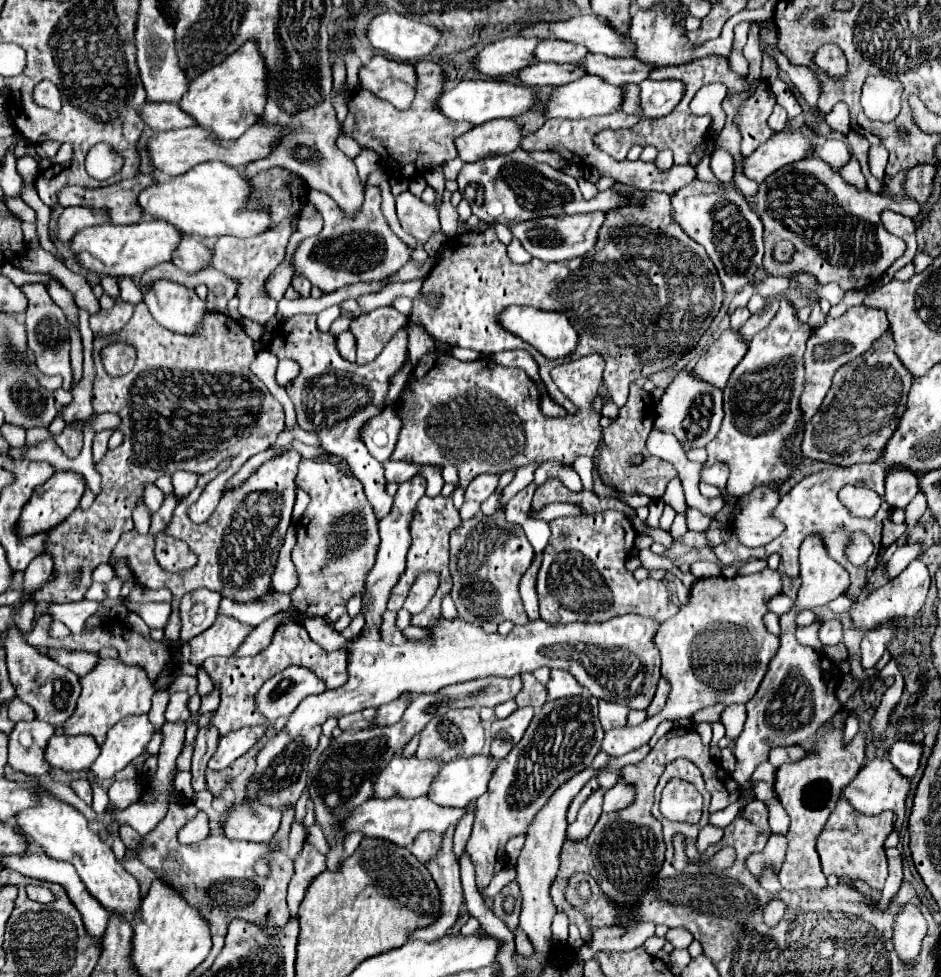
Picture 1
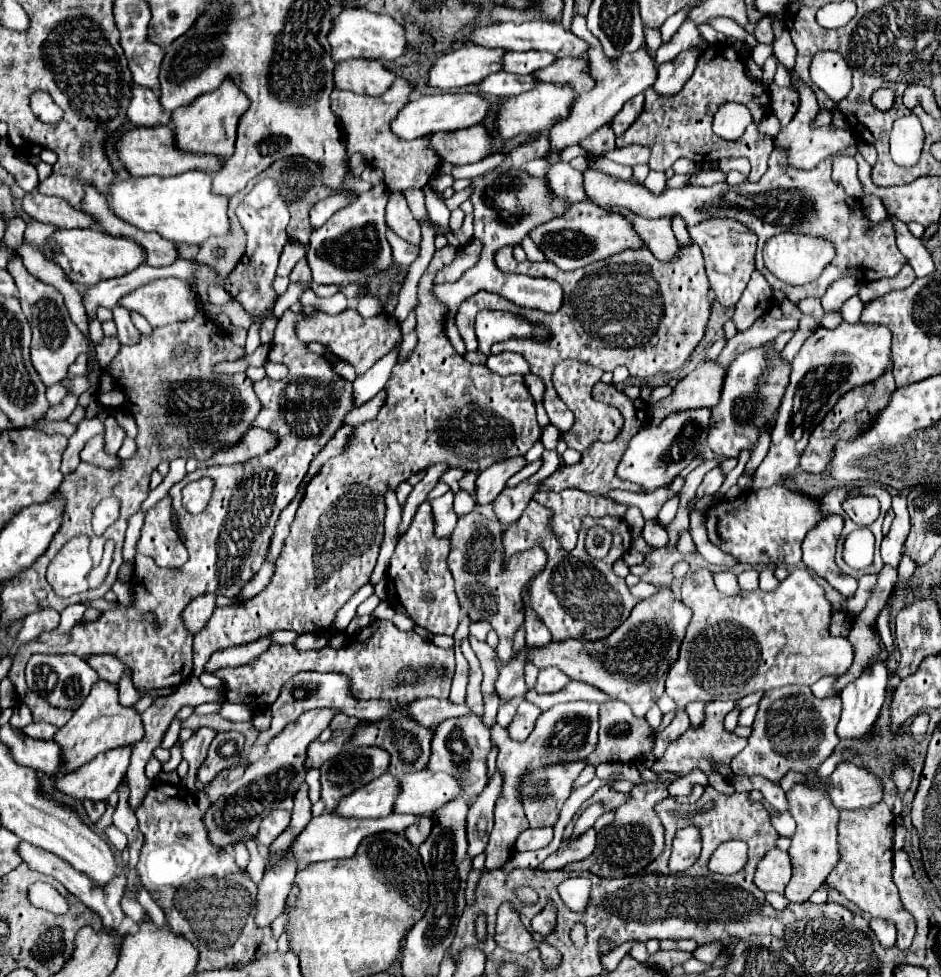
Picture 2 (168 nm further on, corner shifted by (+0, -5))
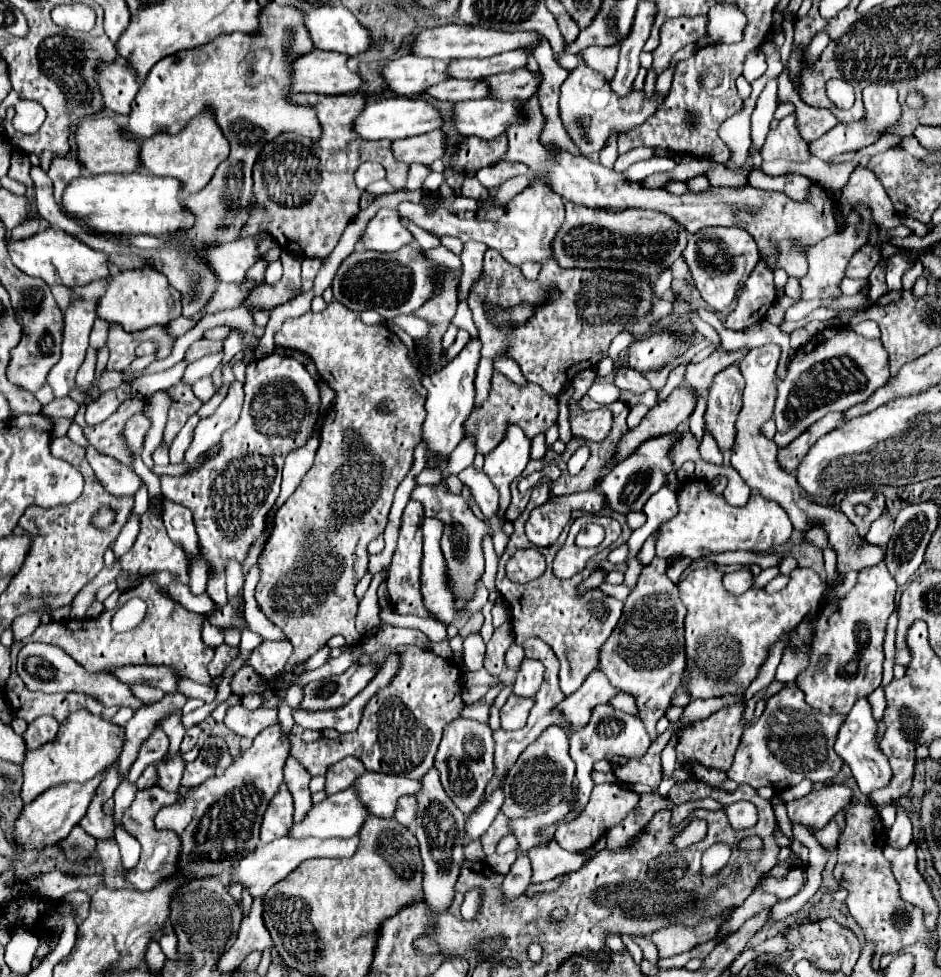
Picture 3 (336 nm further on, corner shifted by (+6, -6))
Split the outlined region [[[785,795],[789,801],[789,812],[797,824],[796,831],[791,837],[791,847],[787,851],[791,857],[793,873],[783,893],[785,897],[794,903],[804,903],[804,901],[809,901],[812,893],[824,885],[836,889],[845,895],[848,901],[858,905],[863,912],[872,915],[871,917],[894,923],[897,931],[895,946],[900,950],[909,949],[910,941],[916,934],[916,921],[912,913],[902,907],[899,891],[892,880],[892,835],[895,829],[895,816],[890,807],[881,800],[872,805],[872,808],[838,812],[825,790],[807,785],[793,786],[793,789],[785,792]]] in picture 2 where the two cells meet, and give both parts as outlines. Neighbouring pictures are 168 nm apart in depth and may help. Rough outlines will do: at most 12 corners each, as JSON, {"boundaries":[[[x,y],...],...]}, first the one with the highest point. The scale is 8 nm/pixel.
{"boundaries":[[[785,792],[796,831],[783,893],[804,903],[839,861],[840,812],[827,792]],[[892,810],[839,812],[839,861],[826,887],[916,934],[892,880]]]}

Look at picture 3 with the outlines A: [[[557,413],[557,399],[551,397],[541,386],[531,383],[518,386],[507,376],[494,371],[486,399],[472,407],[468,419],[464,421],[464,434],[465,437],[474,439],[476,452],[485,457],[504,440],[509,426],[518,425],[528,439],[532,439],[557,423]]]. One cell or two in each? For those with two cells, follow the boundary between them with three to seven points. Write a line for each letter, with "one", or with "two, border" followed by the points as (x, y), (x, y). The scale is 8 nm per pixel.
A: one

